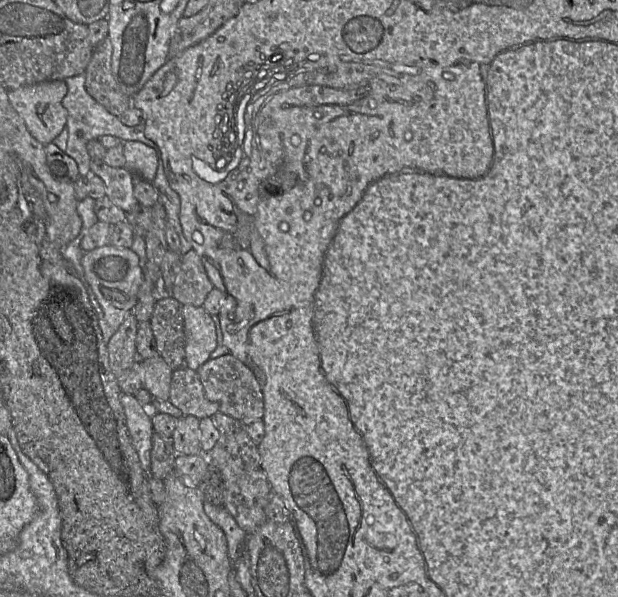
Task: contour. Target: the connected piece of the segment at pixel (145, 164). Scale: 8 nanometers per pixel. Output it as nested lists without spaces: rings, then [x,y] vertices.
[[[139,141],[123,142],[125,167],[143,180],[152,182],[157,173],[158,159],[155,150]]]

